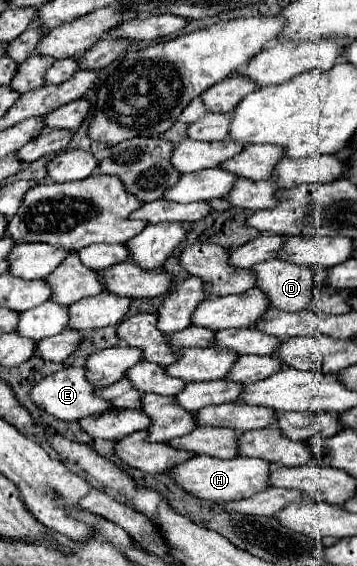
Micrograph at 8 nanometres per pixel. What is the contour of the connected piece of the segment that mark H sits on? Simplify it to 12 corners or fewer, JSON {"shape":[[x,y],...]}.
{"shape":[[191,457],[169,475],[193,497],[227,503],[267,489],[255,457]]}

